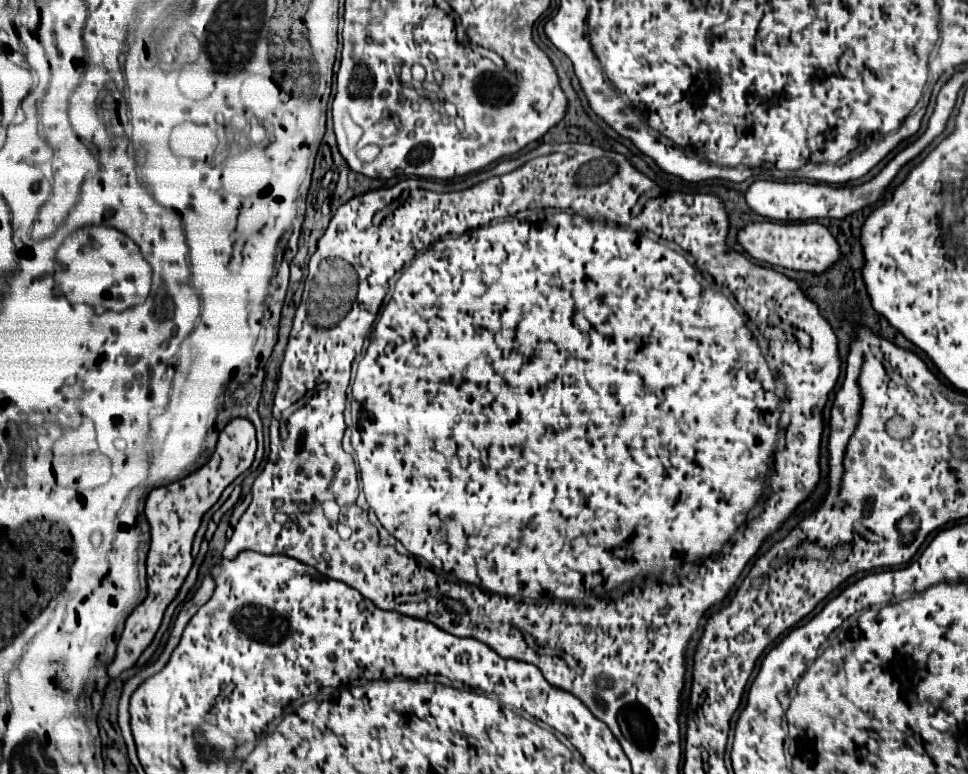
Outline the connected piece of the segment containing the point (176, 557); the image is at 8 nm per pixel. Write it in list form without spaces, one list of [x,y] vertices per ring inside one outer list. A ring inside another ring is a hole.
[[[236,418],[222,430],[218,446],[216,446],[212,458],[208,460],[208,464],[204,464],[200,470],[192,472],[190,476],[186,476],[178,482],[172,482],[168,486],[162,486],[162,488],[156,488],[150,492],[150,496],[146,500],[146,508],[144,508],[146,518],[150,522],[150,532],[152,532],[152,544],[150,544],[150,552],[148,552],[148,560],[146,560],[148,596],[126,620],[126,628],[118,642],[116,658],[108,668],[108,674],[112,678],[116,678],[120,672],[132,668],[136,664],[136,660],[140,658],[140,654],[154,640],[168,604],[176,598],[180,586],[184,584],[184,580],[192,568],[194,558],[190,552],[192,552],[192,542],[194,542],[194,536],[202,522],[202,516],[218,502],[224,488],[252,466],[254,454],[256,454],[254,426],[244,418]]]

